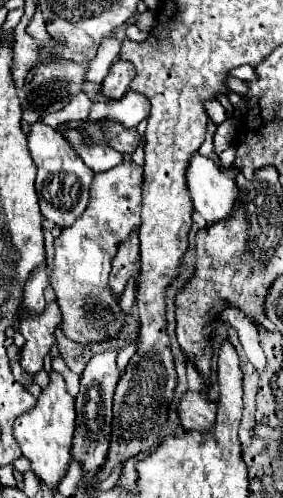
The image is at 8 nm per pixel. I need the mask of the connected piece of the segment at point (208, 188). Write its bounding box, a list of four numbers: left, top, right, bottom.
[187,155,239,225]

